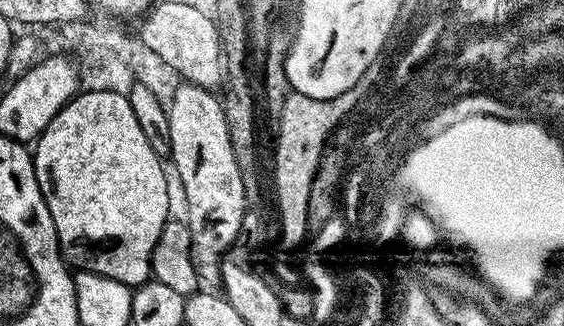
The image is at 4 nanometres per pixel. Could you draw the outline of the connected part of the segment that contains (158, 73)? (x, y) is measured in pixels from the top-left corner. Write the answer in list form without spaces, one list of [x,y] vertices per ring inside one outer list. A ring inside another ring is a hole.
[[[91,20],[67,21],[59,29],[63,45],[66,48],[64,50],[76,62],[80,88],[84,92],[107,90],[128,94],[135,83],[135,79],[123,74],[123,71],[137,71],[145,73],[150,78],[145,77],[153,83],[158,77],[161,77],[160,85],[157,85],[159,95],[162,100],[169,101],[181,84],[179,73],[165,63],[154,51],[150,50],[148,45],[144,43],[142,36],[136,34],[129,36],[115,27],[95,23]]]

